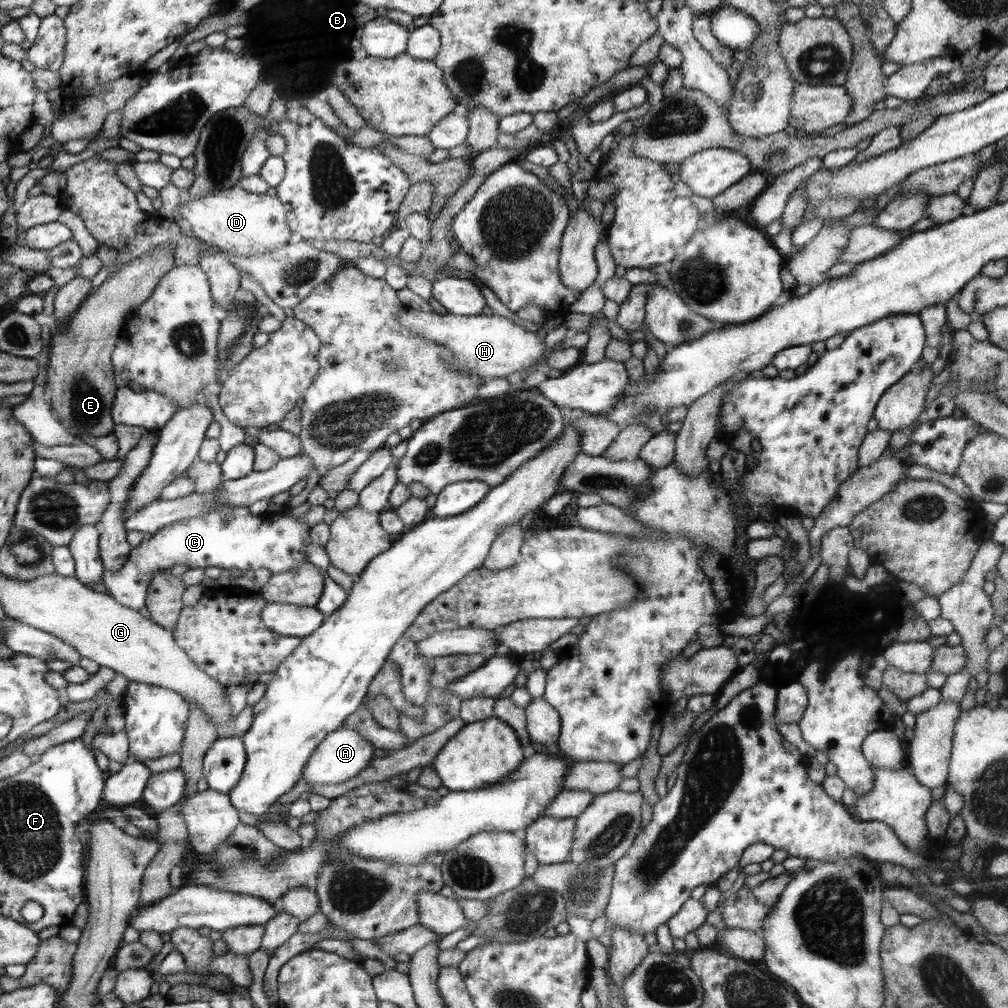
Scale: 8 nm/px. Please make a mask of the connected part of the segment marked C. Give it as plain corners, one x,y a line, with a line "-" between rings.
248,505
241,506
215,506
205,516
193,518
190,521
170,524
157,533
146,536
146,538
131,550
128,560
120,570
105,570
105,576
101,580
104,586
109,589
110,596
113,596
119,603
125,604
131,609
139,611
146,606
150,582
153,574
158,569
170,569
174,564
184,563
193,568
208,568
209,566
221,566
224,569
238,568
240,570
256,570
257,568
268,568
271,574
280,574
288,570
297,569
306,560
306,546
312,541
311,526
302,522
299,518
288,511
279,513
276,521
270,520
269,516
252,515

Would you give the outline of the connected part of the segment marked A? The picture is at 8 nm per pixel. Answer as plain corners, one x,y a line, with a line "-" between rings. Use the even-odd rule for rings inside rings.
343,725
320,742
318,750
314,752
304,770
304,780
308,780
311,788
320,785
337,785
349,781
362,769
370,766
374,760
372,759
374,749
373,743
370,743
356,727

